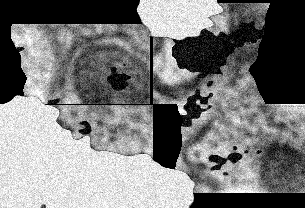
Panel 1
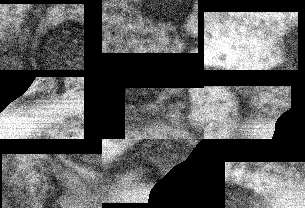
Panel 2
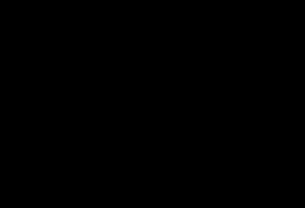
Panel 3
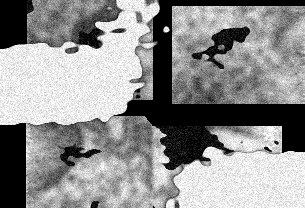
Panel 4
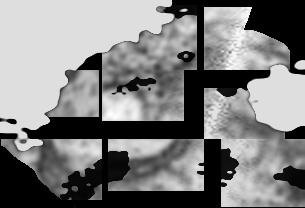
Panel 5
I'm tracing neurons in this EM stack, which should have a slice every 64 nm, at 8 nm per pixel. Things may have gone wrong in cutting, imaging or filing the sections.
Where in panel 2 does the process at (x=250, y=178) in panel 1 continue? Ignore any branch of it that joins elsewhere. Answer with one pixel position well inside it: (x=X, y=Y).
(x=128, y=26)

